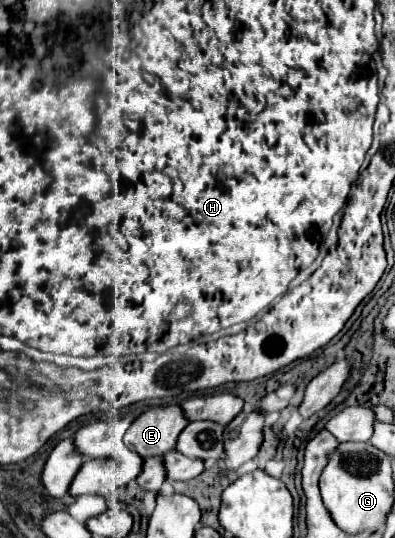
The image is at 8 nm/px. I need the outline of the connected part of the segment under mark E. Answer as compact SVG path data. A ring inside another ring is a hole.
M179 406L151 408L133 420L123 442L143 458L163 456L175 448L177 436L185 426L187 418Z

